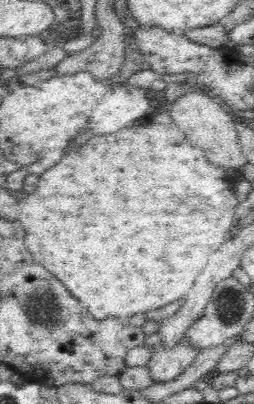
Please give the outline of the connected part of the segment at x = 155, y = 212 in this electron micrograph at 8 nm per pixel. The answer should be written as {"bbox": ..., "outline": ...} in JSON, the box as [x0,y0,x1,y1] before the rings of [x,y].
{"bbox":[16,109,238,320],"outline":[[[167,109],[148,114],[131,123],[130,128],[122,128],[120,132],[90,138],[86,142],[86,146],[80,146],[74,152],[66,154],[54,168],[44,172],[38,180],[36,190],[25,198],[21,198],[21,201],[16,205],[19,213],[17,218],[25,231],[27,251],[32,253],[34,260],[64,283],[72,296],[76,297],[88,309],[88,313],[98,320],[108,317],[125,320],[135,314],[162,308],[174,300],[184,300],[184,297],[190,292],[190,288],[194,286],[194,280],[206,266],[208,254],[216,252],[228,240],[228,230],[232,228],[236,206],[238,206],[238,198],[236,198],[232,184],[226,180],[226,170],[222,166],[210,164],[206,160],[202,148],[190,146],[185,141],[185,135],[176,128]]]}

